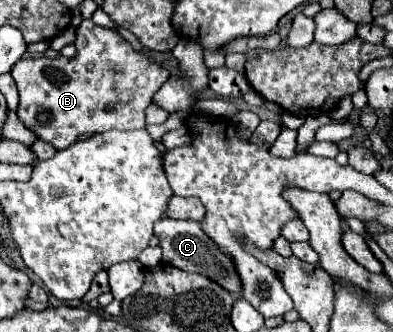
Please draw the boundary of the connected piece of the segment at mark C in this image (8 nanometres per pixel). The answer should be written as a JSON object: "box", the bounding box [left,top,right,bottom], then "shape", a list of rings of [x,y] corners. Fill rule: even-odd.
{"box":[154,218,242,294],"shape":[[[162,218],[160,222],[154,224],[154,234],[160,240],[160,246],[164,250],[162,262],[176,266],[180,270],[186,272],[198,272],[204,274],[206,278],[214,280],[216,284],[220,284],[224,290],[228,290],[230,294],[238,294],[242,292],[242,280],[238,276],[238,270],[234,266],[234,260],[222,252],[216,242],[210,240],[210,236],[206,232],[202,232],[198,222],[190,222],[190,220],[172,220],[172,218]]]}

